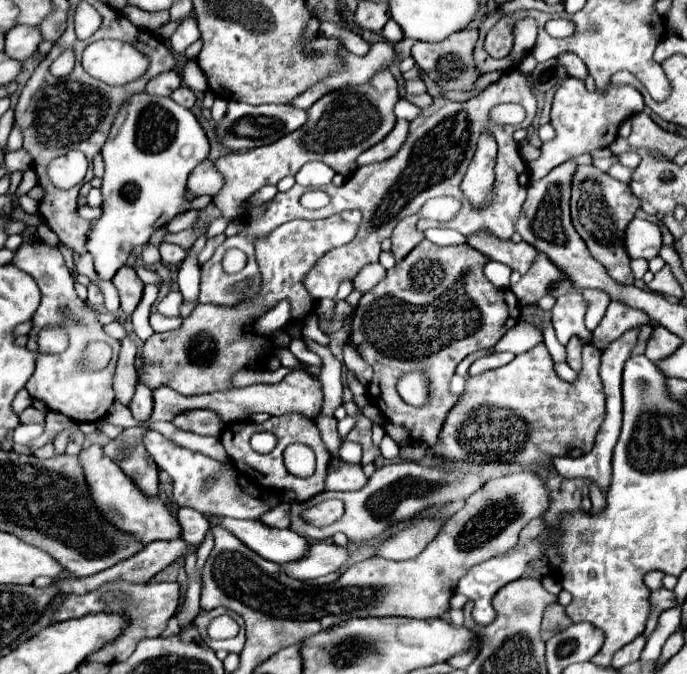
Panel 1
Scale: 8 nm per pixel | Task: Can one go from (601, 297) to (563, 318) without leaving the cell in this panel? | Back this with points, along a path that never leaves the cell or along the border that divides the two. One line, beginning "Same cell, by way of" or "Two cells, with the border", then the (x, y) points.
Two cells, with the border (581, 291), (581, 294), (585, 299), (587, 307), (587, 311), (584, 317), (584, 327), (587, 328), (589, 332), (592, 332)

